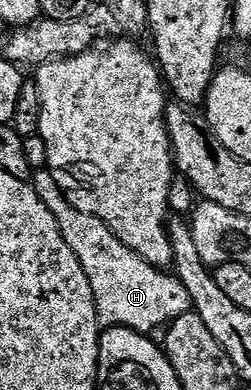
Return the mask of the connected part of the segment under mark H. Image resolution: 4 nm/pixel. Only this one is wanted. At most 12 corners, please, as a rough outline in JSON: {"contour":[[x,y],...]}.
{"contour":[[50,170],[33,185],[104,327],[150,335],[188,313],[183,281],[150,266]]}

